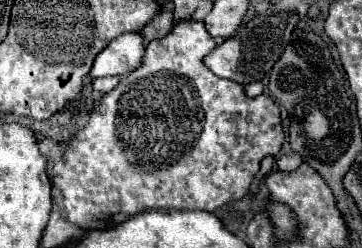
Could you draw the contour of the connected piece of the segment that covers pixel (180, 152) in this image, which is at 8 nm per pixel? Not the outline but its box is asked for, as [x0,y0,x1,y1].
[52,18,284,230]

